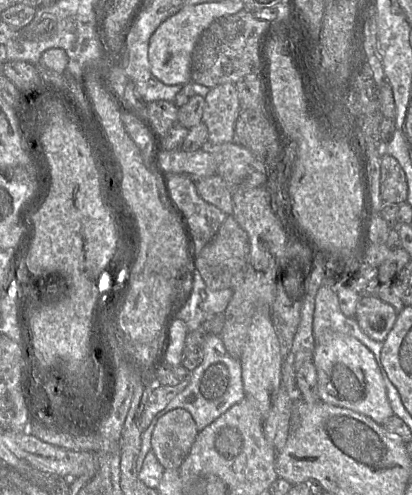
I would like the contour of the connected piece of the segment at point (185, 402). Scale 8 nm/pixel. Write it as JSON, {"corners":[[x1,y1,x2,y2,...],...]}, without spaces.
{"corners":[[207,335,204,342,204,357,201,364,189,371,190,381,187,387,174,397,168,405,158,412,152,423,175,408,187,410,193,417,197,429,201,431,230,407,245,398,241,362,229,355,220,335]]}

